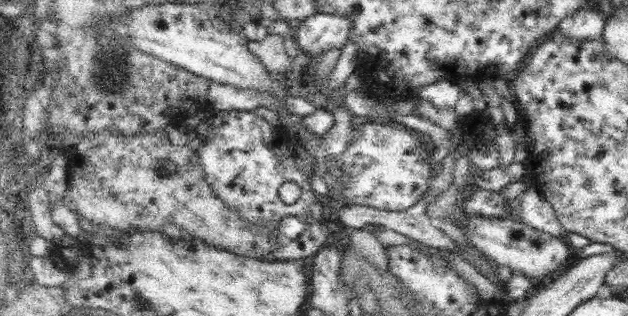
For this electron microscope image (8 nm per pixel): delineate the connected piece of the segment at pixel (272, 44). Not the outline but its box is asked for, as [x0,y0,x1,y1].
[249,32,293,79]

